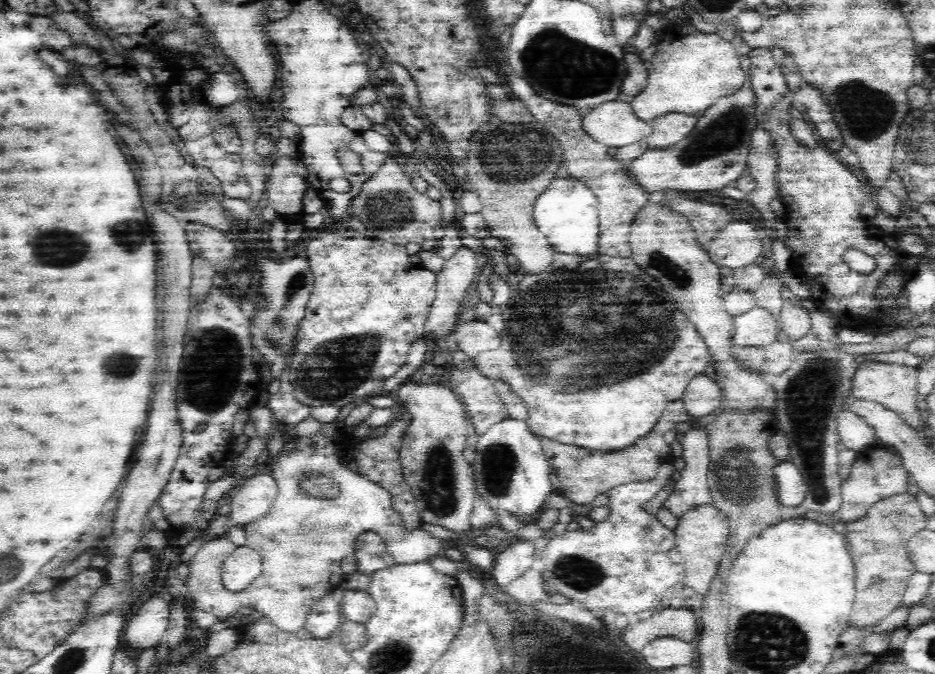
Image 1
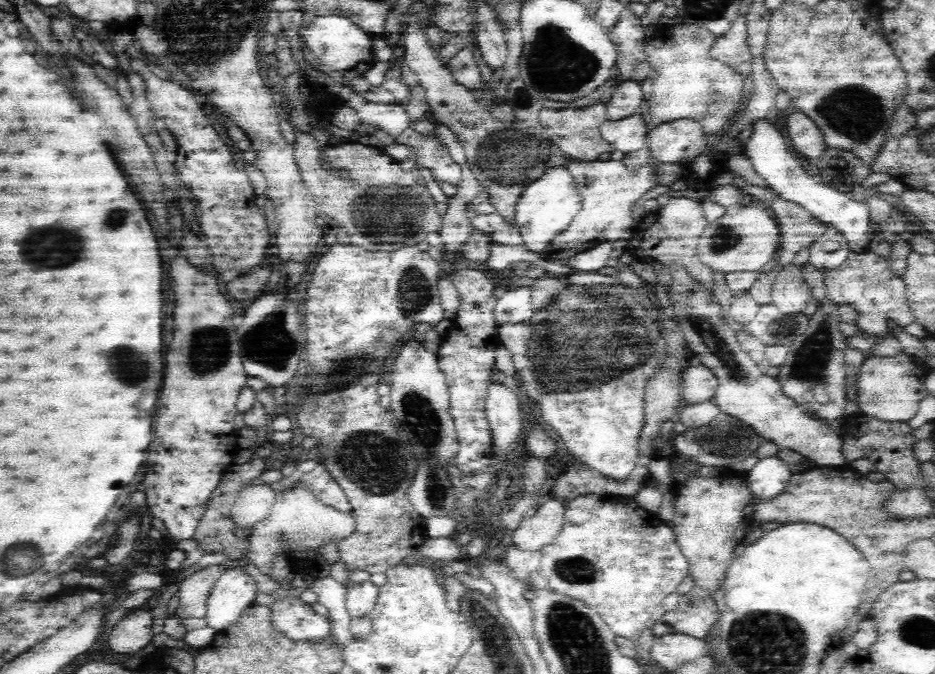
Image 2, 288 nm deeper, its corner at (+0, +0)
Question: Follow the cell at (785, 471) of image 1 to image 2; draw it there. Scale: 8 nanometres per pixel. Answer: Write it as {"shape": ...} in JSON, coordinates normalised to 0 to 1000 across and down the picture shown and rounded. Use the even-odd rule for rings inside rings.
{"shape":[[[832,677],[815,680],[802,703],[798,703],[798,724],[809,742],[821,745],[826,739],[834,739],[834,733],[843,727],[847,706],[845,688],[836,685]]]}

